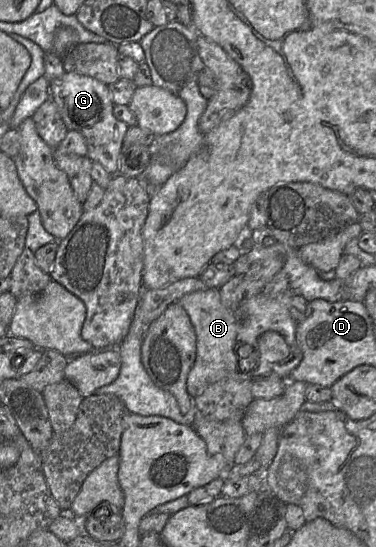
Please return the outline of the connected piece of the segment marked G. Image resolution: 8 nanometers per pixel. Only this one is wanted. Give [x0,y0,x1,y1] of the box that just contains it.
[49,72,129,175]

